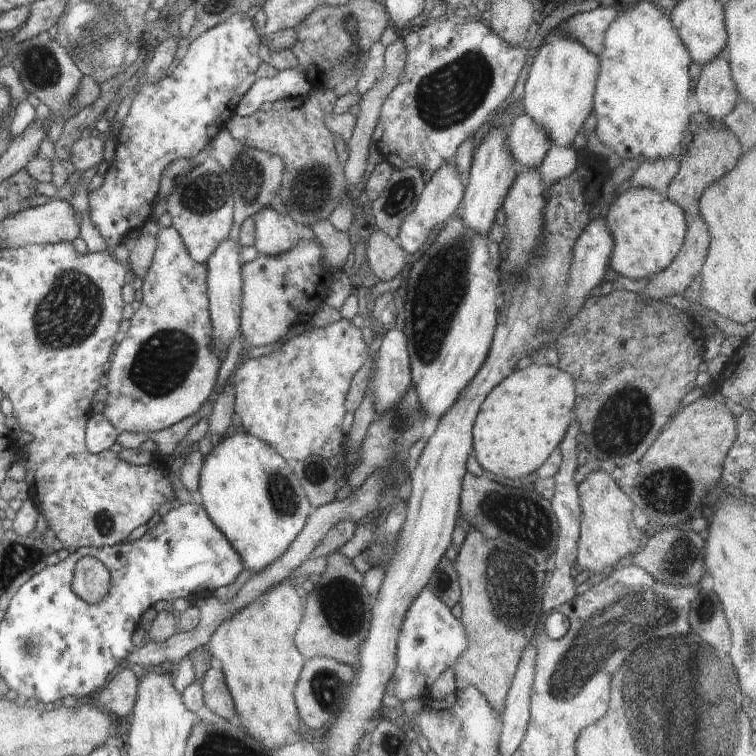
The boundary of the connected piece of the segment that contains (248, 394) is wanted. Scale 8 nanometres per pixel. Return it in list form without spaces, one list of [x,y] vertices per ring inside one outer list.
[[[341,318],[324,328],[314,325],[271,353],[248,358],[233,371],[231,378],[235,392],[234,410],[240,416],[240,429],[270,444],[288,462],[300,462],[310,455],[342,459],[345,450],[345,441],[342,440],[342,422],[346,414],[344,401],[354,374],[368,358],[368,347],[361,329],[352,320]]]

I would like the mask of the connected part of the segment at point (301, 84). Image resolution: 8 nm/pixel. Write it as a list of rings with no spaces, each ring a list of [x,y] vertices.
[[[281,70],[276,76],[257,78],[252,88],[241,98],[235,114],[241,117],[251,115],[264,104],[289,98],[305,97],[312,90],[313,81],[298,70]]]

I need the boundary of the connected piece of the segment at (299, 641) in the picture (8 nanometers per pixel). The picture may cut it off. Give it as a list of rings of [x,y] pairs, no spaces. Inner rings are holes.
[[[340,551],[327,558],[324,574],[317,576],[318,582],[303,599],[304,616],[294,634],[294,644],[304,659],[326,657],[355,667],[358,664],[358,646],[370,630],[374,598],[365,589],[363,574],[354,567],[352,559]]]

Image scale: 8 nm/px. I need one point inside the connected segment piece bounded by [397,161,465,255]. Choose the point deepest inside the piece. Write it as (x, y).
(441, 199)

